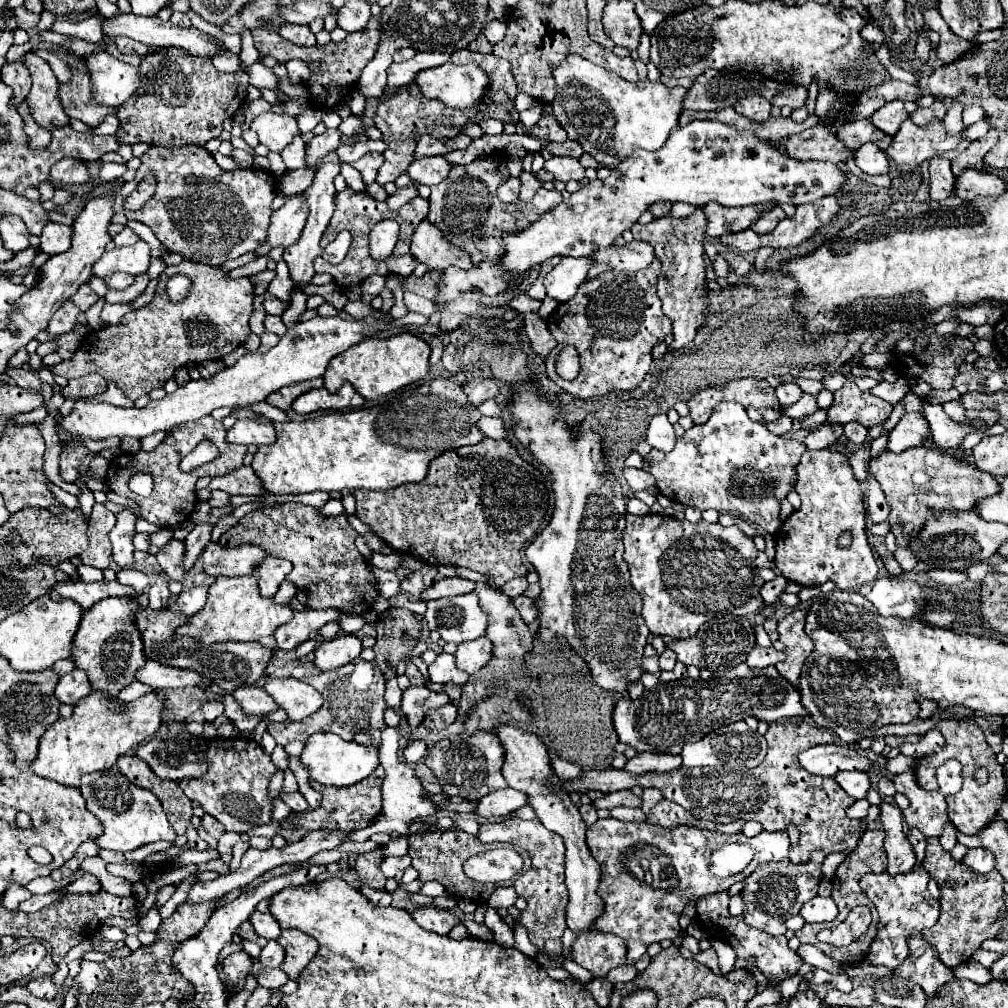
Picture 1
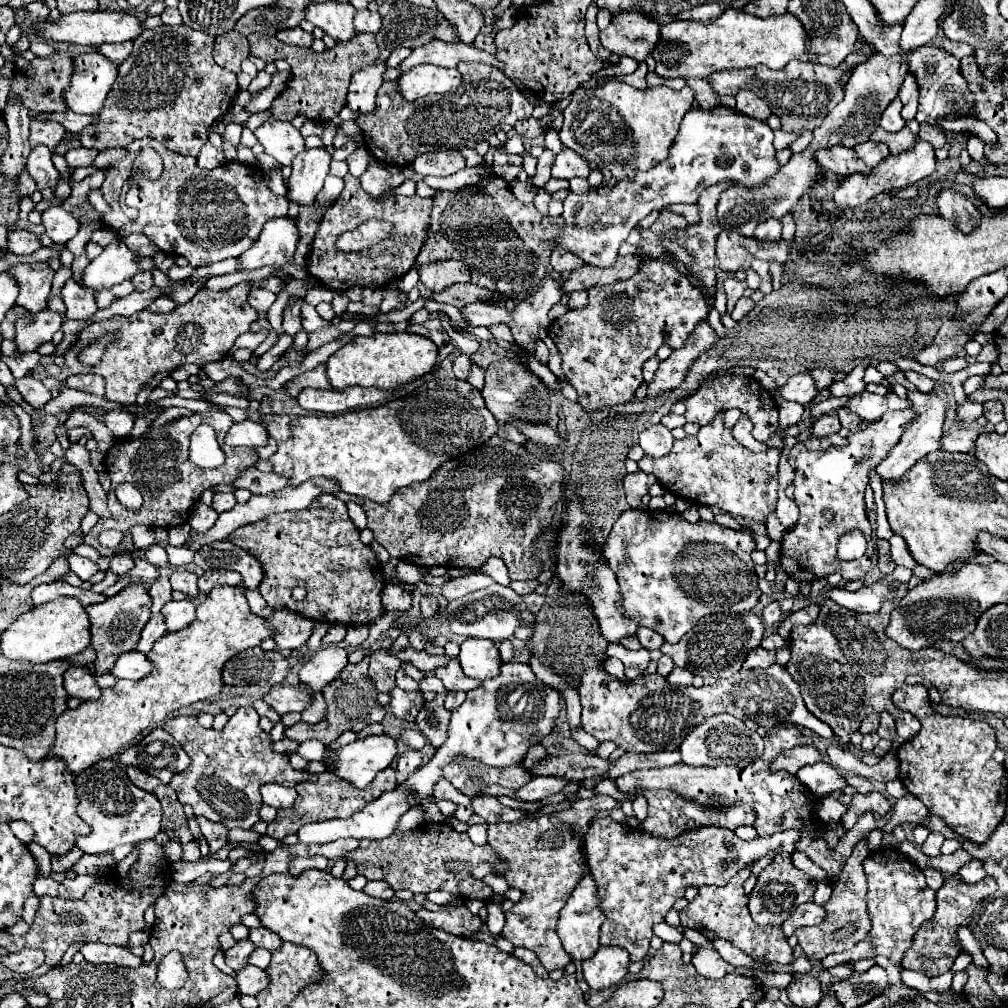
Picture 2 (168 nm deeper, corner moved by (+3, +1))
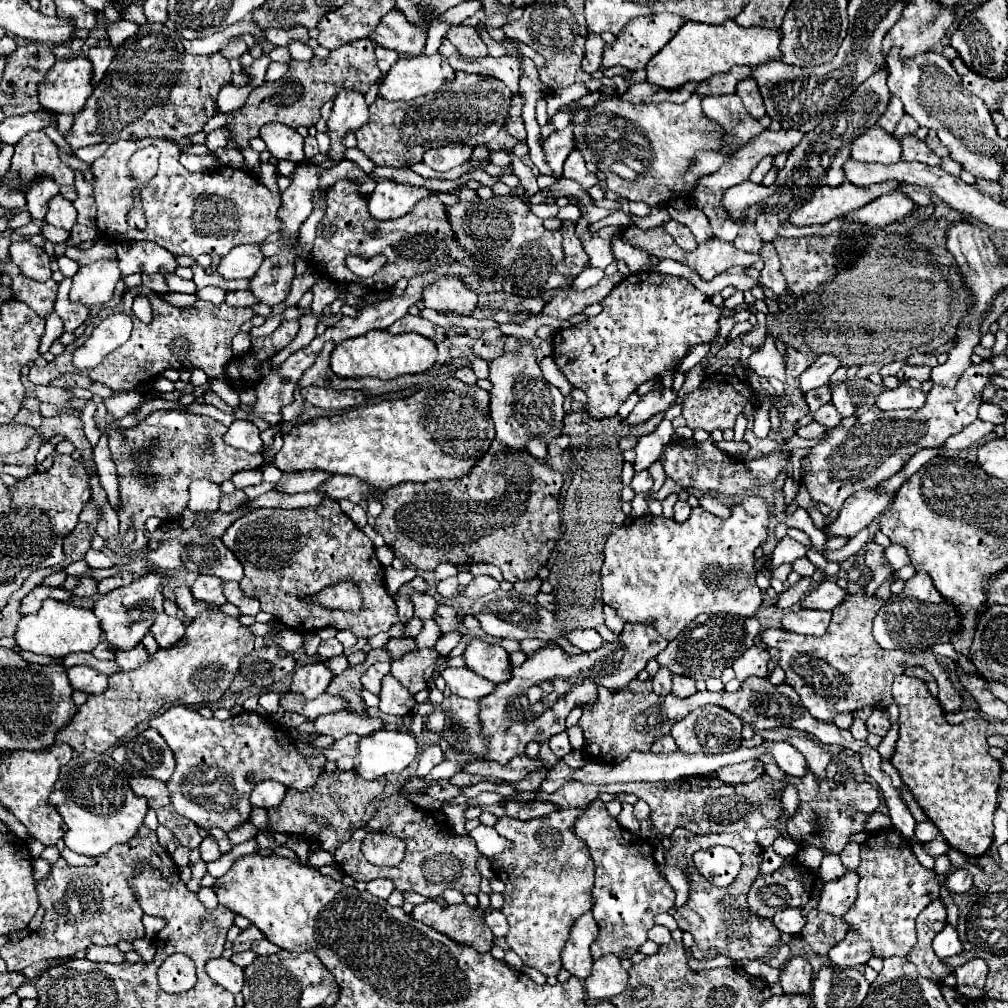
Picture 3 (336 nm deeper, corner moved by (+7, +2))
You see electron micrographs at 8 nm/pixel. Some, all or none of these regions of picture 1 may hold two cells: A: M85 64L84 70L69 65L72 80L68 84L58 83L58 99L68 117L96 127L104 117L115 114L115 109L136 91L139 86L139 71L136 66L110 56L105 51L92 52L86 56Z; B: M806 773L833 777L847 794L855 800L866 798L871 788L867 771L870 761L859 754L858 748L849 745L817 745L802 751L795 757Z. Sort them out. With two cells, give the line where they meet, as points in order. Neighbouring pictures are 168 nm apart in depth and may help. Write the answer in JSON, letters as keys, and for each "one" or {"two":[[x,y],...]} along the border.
{"A":{"two":[[86,68],[89,74],[90,95],[99,104],[110,106],[114,109]]},"B":{"two":[[866,772],[860,770],[841,770],[832,776]]}}

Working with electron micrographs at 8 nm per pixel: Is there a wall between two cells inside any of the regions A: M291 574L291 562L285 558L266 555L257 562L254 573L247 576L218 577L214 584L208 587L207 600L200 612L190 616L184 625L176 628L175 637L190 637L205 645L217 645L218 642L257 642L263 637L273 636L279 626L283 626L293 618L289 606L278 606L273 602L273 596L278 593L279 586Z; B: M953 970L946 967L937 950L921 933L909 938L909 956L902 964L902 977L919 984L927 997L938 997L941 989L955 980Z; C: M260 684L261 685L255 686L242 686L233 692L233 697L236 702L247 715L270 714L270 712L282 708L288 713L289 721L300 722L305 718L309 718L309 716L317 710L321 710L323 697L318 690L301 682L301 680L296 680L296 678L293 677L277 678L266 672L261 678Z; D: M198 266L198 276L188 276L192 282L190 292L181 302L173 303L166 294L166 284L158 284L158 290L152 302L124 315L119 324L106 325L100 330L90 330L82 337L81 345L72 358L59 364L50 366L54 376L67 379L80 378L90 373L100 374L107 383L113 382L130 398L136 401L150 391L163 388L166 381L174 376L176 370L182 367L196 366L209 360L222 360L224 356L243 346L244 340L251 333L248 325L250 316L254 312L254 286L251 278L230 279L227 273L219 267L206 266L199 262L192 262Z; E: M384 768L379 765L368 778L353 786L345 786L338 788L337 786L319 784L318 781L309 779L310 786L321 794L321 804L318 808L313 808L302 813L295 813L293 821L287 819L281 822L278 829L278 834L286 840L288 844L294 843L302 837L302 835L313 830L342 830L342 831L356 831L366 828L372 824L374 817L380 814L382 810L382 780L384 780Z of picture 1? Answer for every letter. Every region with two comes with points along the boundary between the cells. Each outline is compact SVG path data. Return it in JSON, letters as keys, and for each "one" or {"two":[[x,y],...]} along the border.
{"A":{"two":[[254,572],[258,592],[264,597],[272,599]]},"B":"one","C":{"two":[[260,685],[270,696],[279,707]]},"D":"one","E":"one"}

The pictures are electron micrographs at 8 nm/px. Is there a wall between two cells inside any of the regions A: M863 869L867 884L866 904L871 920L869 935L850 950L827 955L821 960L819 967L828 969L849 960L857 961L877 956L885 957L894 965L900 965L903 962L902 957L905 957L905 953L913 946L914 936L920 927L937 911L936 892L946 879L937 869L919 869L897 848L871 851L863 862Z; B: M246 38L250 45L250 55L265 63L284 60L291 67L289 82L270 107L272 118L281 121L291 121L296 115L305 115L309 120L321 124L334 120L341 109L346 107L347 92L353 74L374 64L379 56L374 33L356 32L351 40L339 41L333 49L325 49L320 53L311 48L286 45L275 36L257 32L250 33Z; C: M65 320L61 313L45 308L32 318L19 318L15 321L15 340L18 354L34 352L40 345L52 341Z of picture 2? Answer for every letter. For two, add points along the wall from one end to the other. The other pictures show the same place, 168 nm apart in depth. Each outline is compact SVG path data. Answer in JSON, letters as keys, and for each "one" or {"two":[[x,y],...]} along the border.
{"A":{"two":[[922,870],[926,884],[936,891]]},"B":"one","C":"one"}

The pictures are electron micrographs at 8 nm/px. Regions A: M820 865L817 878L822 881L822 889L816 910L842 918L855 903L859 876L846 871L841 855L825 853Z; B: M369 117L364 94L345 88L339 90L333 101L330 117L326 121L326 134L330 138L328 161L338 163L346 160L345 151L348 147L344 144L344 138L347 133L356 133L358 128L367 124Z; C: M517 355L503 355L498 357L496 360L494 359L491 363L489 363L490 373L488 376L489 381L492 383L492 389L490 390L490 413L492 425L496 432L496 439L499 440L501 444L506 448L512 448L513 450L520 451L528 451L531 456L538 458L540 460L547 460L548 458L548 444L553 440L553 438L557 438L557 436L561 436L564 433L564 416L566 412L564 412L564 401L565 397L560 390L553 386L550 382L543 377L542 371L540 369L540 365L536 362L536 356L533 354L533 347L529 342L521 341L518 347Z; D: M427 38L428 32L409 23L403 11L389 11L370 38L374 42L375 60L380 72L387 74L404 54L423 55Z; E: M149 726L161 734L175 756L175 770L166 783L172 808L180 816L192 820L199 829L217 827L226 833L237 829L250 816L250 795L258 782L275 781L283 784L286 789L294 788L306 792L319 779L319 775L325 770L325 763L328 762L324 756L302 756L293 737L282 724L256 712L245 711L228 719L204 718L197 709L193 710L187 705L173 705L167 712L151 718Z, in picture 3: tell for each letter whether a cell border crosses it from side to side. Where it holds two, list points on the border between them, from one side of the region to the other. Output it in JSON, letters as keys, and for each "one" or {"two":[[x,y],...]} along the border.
{"A":{"two":[[846,871],[841,876],[831,881],[826,881],[822,885]]},"B":"one","C":{"two":[[547,444],[533,438],[527,443],[528,450]]},"D":{"two":[[374,43],[392,49],[399,56]]},"E":"one"}

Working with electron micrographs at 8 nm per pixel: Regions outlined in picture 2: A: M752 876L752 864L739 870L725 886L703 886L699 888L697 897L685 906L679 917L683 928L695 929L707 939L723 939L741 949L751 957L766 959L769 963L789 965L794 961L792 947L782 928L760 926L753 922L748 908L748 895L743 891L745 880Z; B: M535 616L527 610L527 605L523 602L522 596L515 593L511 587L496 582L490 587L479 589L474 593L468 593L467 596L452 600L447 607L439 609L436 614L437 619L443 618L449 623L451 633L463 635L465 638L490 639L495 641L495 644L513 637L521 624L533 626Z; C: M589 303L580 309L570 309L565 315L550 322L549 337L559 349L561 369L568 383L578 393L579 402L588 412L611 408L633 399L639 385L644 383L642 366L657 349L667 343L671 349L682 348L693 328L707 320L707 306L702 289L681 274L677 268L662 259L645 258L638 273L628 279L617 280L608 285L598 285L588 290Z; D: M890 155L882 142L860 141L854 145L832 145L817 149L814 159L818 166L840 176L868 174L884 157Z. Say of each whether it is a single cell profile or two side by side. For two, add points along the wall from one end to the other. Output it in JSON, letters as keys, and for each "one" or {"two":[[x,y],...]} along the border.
{"A":"one","B":"one","C":"one","D":{"two":[[851,145],[854,152],[871,168]]}}

